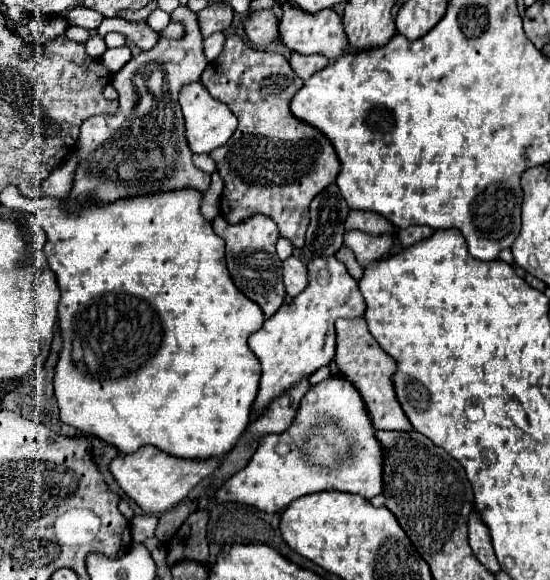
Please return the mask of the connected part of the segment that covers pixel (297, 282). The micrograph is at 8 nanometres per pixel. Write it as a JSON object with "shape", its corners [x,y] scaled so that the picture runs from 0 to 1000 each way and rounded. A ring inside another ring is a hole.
{"shape":[[[527,443],[527,447],[516,450],[513,478],[516,478],[520,505],[524,505],[527,512],[549,505],[553,495],[560,491],[560,467],[556,467],[556,457],[553,457],[542,443]]]}

